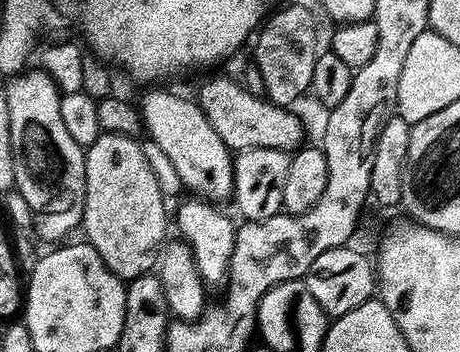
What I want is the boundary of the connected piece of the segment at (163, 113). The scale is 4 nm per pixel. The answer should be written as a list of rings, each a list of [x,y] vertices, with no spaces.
[[[147,89],[141,104],[141,127],[150,142],[161,145],[161,150],[173,161],[177,177],[181,177],[184,188],[192,196],[208,201],[230,200],[234,196],[233,165],[235,160],[231,148],[217,137],[209,117],[199,108],[194,98],[174,95],[171,91]]]

